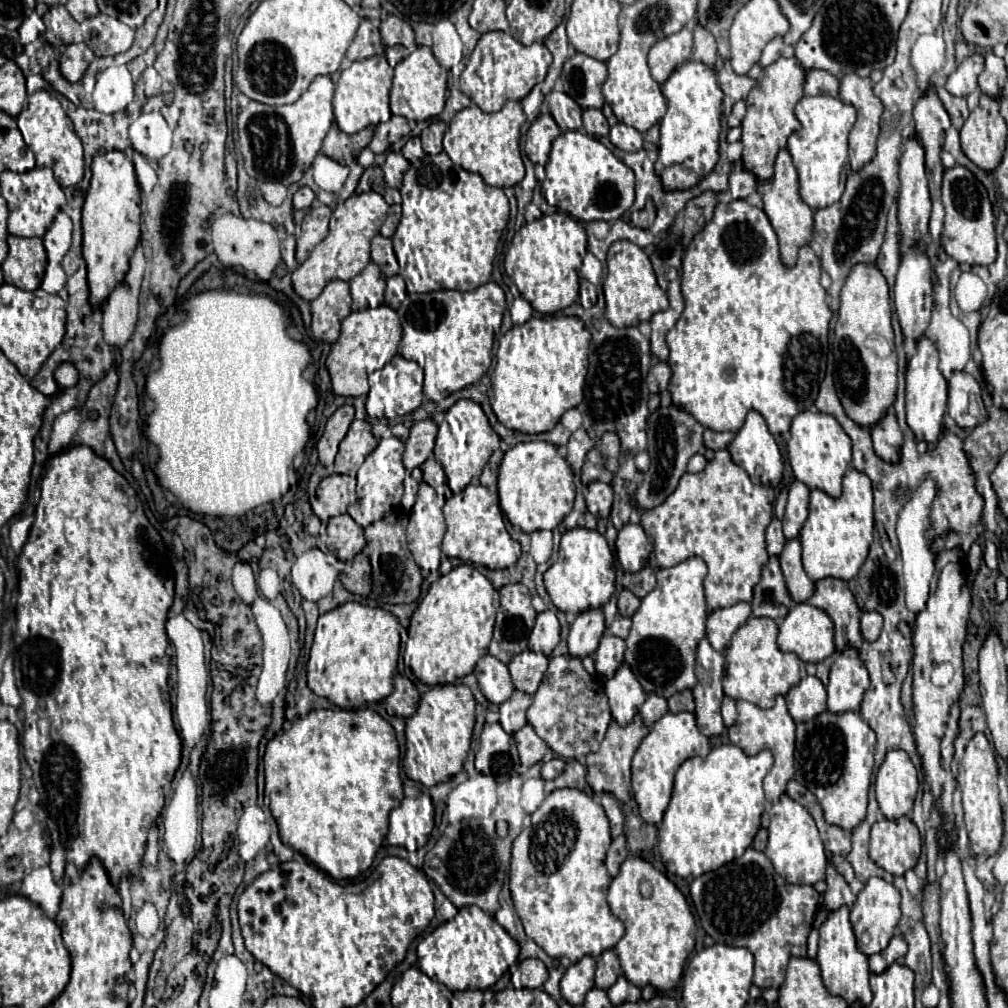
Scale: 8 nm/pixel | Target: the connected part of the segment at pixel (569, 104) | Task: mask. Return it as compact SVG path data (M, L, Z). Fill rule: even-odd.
M552 90L544 98L544 102L546 102L550 114L554 116L556 124L560 126L562 132L580 130L582 128L582 108L566 92Z

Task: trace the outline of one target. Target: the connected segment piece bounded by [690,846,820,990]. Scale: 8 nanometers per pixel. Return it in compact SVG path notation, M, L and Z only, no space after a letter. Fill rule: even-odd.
M750 846L740 858L694 878L690 896L702 928L714 942L746 946L754 954L754 984L758 988L780 988L790 956L806 956L806 938L820 894L812 886L786 882L764 852Z

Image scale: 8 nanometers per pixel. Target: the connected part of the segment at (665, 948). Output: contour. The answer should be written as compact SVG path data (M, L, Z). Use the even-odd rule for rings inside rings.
M628 856L622 862L620 872L610 882L608 904L626 928L626 934L614 948L626 978L640 988L652 984L662 992L672 990L680 980L684 964L696 942L696 924L684 894L650 862L640 856ZM642 880L652 884L652 894L648 898L640 892Z

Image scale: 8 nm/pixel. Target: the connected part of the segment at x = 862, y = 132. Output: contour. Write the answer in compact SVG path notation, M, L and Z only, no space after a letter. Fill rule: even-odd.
M846 74L840 78L840 94L844 102L850 102L856 112L856 124L850 130L850 166L852 170L860 170L870 158L874 158L876 138L880 130L880 116L882 116L882 102L872 90L872 80L862 78L858 74Z

